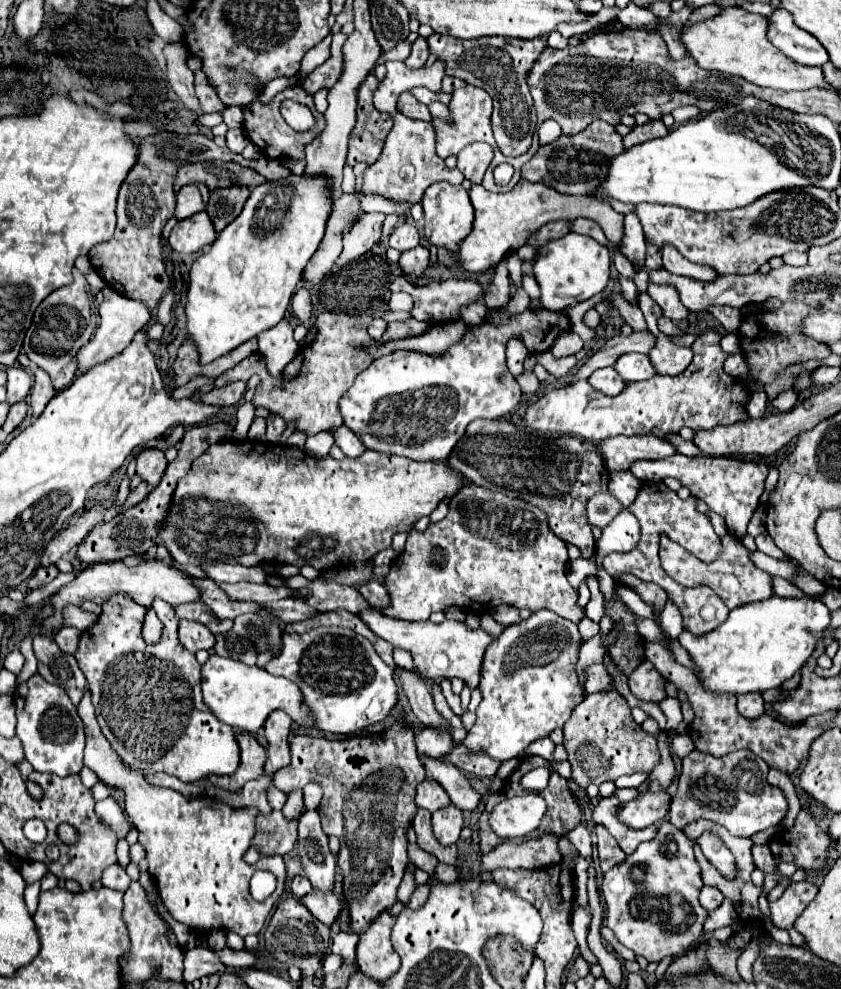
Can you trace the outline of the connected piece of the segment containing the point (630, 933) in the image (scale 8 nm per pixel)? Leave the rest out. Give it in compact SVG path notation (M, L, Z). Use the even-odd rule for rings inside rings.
M669 820L659 824L653 840L641 844L617 868L605 872L601 892L607 906L607 926L619 942L643 956L647 962L661 962L665 956L685 954L701 936L707 910L699 904L699 864L693 858L693 844Z

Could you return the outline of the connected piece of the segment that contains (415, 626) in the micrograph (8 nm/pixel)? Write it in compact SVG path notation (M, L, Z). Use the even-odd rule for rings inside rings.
M367 610L361 614L363 622L383 640L391 642L397 648L403 648L411 652L415 670L429 680L439 680L439 678L461 678L463 682L469 684L469 688L477 688L479 678L481 678L481 662L485 648L493 642L493 636L489 636L483 628L471 630L467 624L457 622L457 620L443 620L441 624L433 624L431 620L423 622L405 622L405 620L393 620L387 618L379 612Z

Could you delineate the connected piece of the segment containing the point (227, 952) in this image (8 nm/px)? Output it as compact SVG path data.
M227 947L222 950L215 951L215 953L225 965L233 968L252 966L258 958L254 952L248 950L234 952Z

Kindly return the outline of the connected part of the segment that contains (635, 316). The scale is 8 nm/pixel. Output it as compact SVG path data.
M615 294L615 296L611 296L609 302L611 302L611 306L621 314L621 318L623 318L623 320L633 328L633 330L641 332L641 330L647 328L647 326L645 326L643 312L639 310L639 306L627 302L627 300L623 298L623 294Z

